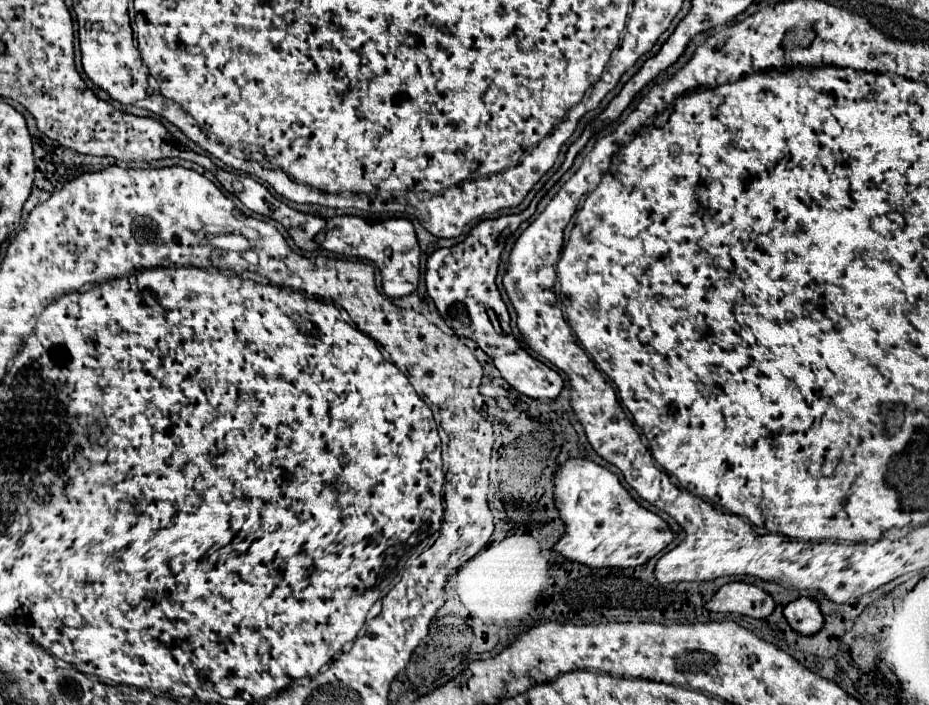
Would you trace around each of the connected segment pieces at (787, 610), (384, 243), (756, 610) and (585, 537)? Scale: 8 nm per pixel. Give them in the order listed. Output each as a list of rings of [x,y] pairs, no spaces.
[[[806,597],[788,603],[784,607],[782,615],[788,621],[788,625],[792,627],[792,631],[796,631],[798,635],[814,635],[820,631],[822,623],[824,623],[818,603],[814,603],[812,599],[806,599]]]
[[[342,215],[326,219],[326,233],[318,235],[318,245],[330,253],[366,257],[382,273],[382,289],[388,297],[404,297],[418,287],[420,279],[420,247],[414,227],[408,219],[384,219],[368,223],[356,215]]]
[[[734,581],[722,585],[712,595],[706,609],[720,613],[740,613],[752,619],[766,619],[774,611],[774,601],[760,587]]]
[[[578,457],[564,461],[558,467],[554,481],[554,505],[558,505],[566,529],[552,549],[568,561],[594,569],[636,567],[652,559],[674,539],[666,521],[640,507],[620,485],[618,477],[594,461]]]

